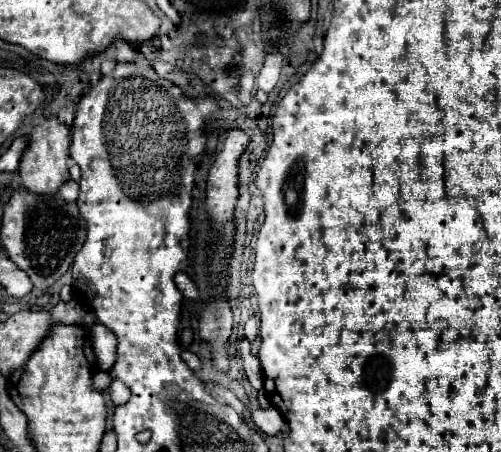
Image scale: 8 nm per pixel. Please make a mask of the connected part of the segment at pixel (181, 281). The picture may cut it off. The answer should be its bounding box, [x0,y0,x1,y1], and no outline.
[176,272,198,300]

